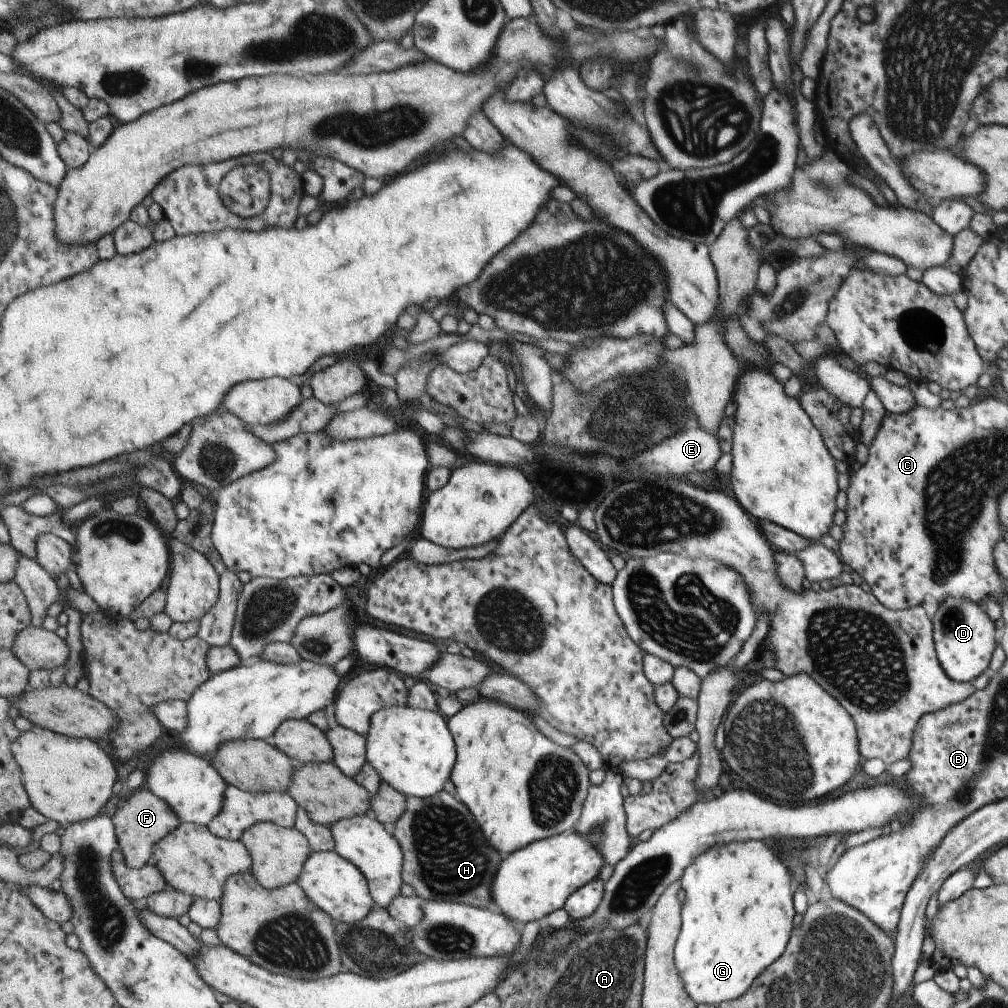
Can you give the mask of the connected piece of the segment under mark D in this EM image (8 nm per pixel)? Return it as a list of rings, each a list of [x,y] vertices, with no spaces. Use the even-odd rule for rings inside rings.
[[[947,595],[938,604],[931,622],[937,660],[944,674],[951,680],[959,683],[972,681],[987,668],[997,643],[997,631],[994,620],[987,614],[982,604],[950,598]]]

